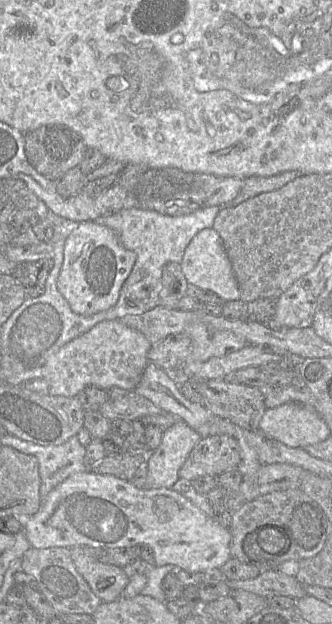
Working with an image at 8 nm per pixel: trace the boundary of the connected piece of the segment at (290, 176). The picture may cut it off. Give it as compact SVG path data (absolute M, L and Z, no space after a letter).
M291 170L268 177L252 176L246 178L241 190L227 207L236 206L261 193L277 190L301 175L303 173L300 171Z

